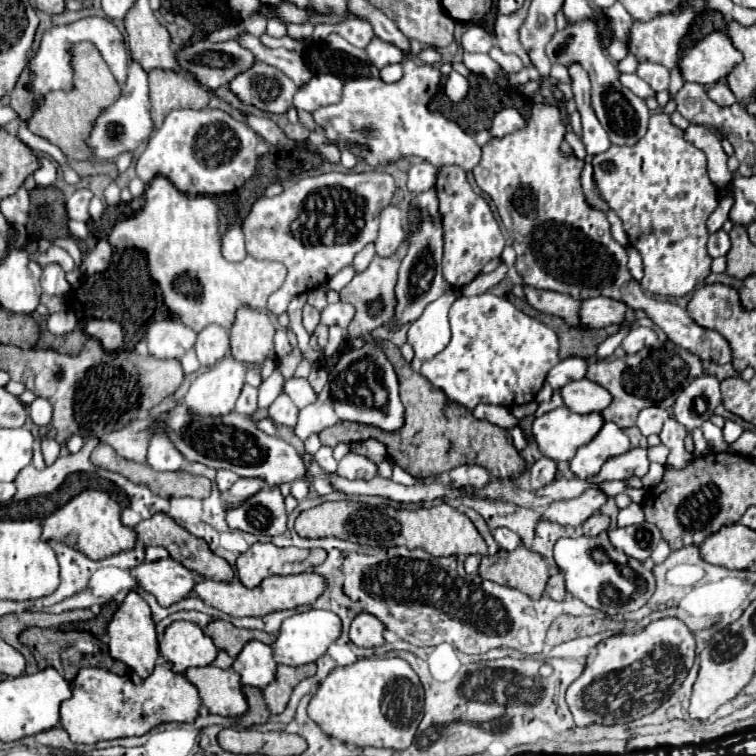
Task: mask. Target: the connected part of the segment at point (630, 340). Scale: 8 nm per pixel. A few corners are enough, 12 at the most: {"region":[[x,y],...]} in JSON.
{"region":[[633,327],[621,347],[625,353],[637,353],[657,343],[649,327]]}

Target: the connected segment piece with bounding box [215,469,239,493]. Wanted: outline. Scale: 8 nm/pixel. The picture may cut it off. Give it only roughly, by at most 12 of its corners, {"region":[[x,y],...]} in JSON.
{"region":[[217,471],[217,487],[225,493],[239,477],[233,471]]}

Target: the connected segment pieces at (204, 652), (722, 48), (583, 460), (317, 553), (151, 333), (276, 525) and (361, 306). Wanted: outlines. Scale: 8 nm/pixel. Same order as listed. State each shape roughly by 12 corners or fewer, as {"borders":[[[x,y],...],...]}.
{"borders":[[[189,621],[167,627],[159,653],[175,673],[211,665],[217,647]],[[713,31],[681,55],[685,81],[711,85],[743,55],[727,31]],[[605,423],[577,449],[571,471],[579,479],[599,473],[607,459],[629,451],[629,437]],[[255,543],[235,569],[245,587],[321,565],[325,549]],[[179,319],[155,321],[145,333],[149,353],[179,359],[197,335]],[[263,487],[227,511],[231,529],[277,537],[287,531],[285,499]],[[407,243],[375,257],[341,289],[355,305],[351,333],[391,321],[397,269]]]}

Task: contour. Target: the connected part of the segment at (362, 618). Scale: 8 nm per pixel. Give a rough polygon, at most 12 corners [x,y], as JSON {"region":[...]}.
{"region":[[359,613],[349,629],[359,647],[381,647],[385,625]]}

